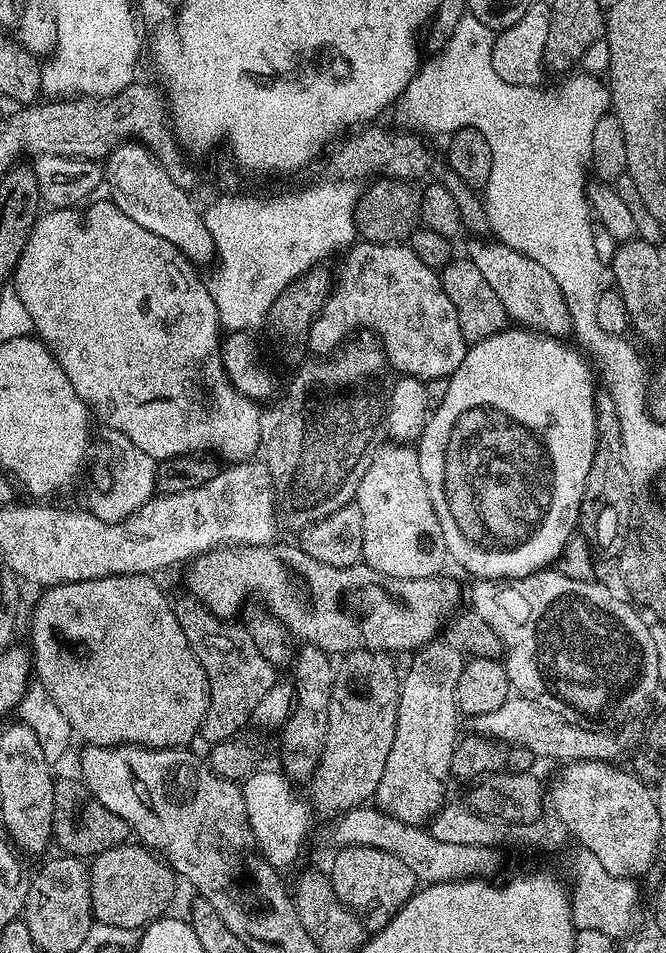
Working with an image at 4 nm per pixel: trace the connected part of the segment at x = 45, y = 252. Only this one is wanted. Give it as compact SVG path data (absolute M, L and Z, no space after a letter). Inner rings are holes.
M102 199L89 203L79 210L76 208L52 208L51 210L45 211L40 219L36 221L36 225L32 227L32 233L26 242L22 258L16 263L14 287L18 294L18 298L22 298L22 303L26 306L26 311L30 314L30 322L32 323L35 335L47 344L49 350L56 355L56 360L62 366L62 370L66 370L66 378L70 378L70 386L74 386L74 394L78 394L78 398L82 398L82 402L87 408L90 410L94 409L97 417L105 416L105 418L108 419L109 426L112 427L114 431L121 432L121 434L128 439L125 441L127 441L131 447L142 450L146 454L150 454L158 462L161 460L169 460L175 456L195 456L197 454L215 454L221 461L224 459L224 462L243 462L245 460L253 459L253 457L257 455L255 452L258 451L259 448L261 451L262 448L262 436L260 440L261 405L257 403L257 401L251 400L249 396L241 394L239 390L232 385L232 380L229 378L228 372L224 368L224 359L220 353L222 347L222 329L220 327L220 319L218 318L218 310L214 306L214 298L210 294L207 283L202 279L202 276L200 280L199 274L195 271L199 272L194 267L192 261L187 260L173 244L166 242L166 238L162 238L158 234L150 234L150 230L145 230L143 226L138 226L138 222L132 221L131 218L126 218L126 214L122 214L122 210L118 210L116 204L109 202L107 199Z

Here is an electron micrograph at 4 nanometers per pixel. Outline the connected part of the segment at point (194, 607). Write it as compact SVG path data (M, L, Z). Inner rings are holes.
M191 594L183 595L178 598L175 597L174 600L176 617L182 626L182 634L186 634L186 638L190 642L190 646L208 679L208 709L206 710L206 718L200 727L200 736L203 739L208 739L207 743L209 745L214 745L223 740L239 737L243 733L240 731L247 724L250 724L258 702L262 702L262 698L266 698L270 686L278 683L278 672L277 669L270 666L270 662L266 662L266 658L262 658L258 646L254 646L254 638L250 638L250 634L244 628L243 623L215 616L195 596Z

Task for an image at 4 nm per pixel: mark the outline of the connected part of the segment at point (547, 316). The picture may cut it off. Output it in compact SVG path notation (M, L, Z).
M476 238L466 252L467 259L478 266L478 271L486 282L490 282L490 290L498 294L498 302L506 310L509 321L523 326L533 332L546 336L568 338L572 336L570 310L566 310L566 298L562 298L562 290L558 290L558 282L534 258L526 258L526 254L518 254L510 246L500 243L495 238Z

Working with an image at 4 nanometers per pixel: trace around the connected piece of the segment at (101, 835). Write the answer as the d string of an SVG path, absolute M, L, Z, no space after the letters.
M79 779L56 780L54 790L54 822L52 838L61 853L81 858L91 858L102 854L102 850L110 850L119 844L129 843L130 829L118 814L106 810L102 802L90 794L90 790Z

